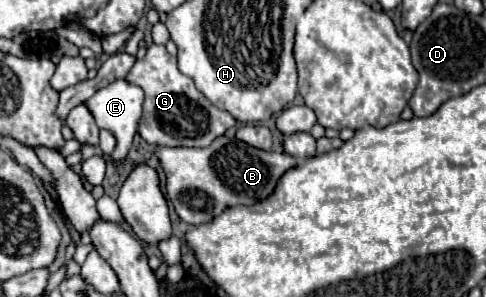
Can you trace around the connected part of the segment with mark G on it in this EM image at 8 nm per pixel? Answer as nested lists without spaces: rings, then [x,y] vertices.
[[[152,44],[144,58],[136,58],[126,80],[144,90],[142,116],[138,120],[138,134],[154,146],[208,146],[236,124],[230,112],[218,110],[208,98],[196,90],[194,82],[178,70],[176,56],[170,56],[166,46]]]

